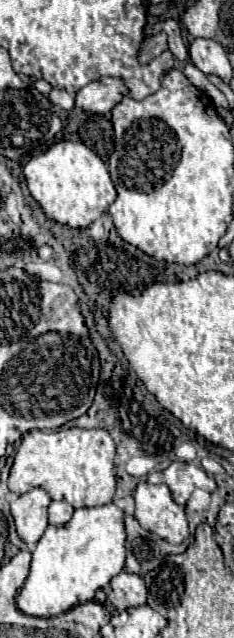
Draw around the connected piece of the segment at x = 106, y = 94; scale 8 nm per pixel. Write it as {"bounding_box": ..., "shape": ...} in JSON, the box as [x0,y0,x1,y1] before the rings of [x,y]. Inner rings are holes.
{"bounding_box":[75,78,125,114],"shape":[[[99,78],[77,92],[75,106],[83,112],[105,114],[123,98],[123,94],[125,94],[125,84],[121,80]]]}

